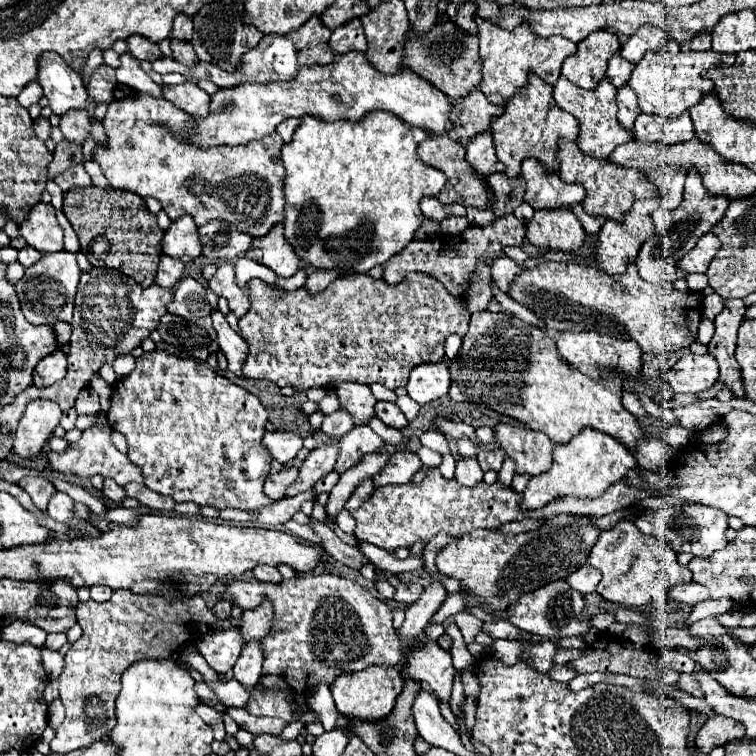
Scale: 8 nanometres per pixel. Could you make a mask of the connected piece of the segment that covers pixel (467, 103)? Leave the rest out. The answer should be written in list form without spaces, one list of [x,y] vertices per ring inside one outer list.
[[[475,89],[467,97],[455,101],[449,113],[449,119],[455,123],[455,129],[449,133],[449,137],[457,143],[467,145],[471,137],[489,129],[491,117],[497,117],[503,111],[503,105],[491,105],[491,101],[487,101],[487,97],[483,97],[483,93]]]

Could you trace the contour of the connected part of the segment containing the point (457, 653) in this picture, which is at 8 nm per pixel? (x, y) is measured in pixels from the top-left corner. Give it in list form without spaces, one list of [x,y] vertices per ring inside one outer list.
[[[451,621],[451,623],[447,623],[445,633],[449,633],[449,635],[451,635],[451,641],[453,641],[451,657],[452,662],[455,663],[455,669],[457,669],[457,671],[467,669],[467,667],[471,665],[471,661],[473,661],[473,655],[467,651],[467,645],[463,643],[463,637],[461,637],[459,627]]]

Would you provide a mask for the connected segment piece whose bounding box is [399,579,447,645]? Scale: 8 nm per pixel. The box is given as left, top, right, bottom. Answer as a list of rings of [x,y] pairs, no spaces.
[[[431,579],[431,585],[425,587],[425,593],[421,595],[421,599],[407,605],[409,609],[405,607],[405,621],[399,629],[403,645],[411,645],[413,639],[417,639],[423,633],[423,627],[437,613],[445,597],[447,597],[447,589],[443,587],[443,583],[437,579]]]

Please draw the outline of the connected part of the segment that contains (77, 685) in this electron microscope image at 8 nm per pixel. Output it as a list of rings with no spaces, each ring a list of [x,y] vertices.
[[[115,589],[111,599],[105,603],[95,603],[93,599],[77,605],[77,621],[83,627],[83,635],[69,647],[65,657],[65,669],[59,675],[61,683],[61,703],[67,711],[65,721],[55,733],[51,741],[51,749],[55,753],[69,753],[73,749],[87,747],[99,741],[105,733],[115,727],[115,699],[121,689],[121,673],[139,659],[163,659],[171,657],[181,643],[195,641],[195,633],[205,633],[209,629],[229,629],[231,621],[217,619],[205,605],[201,597],[167,601],[165,597],[143,597],[130,590]]]

